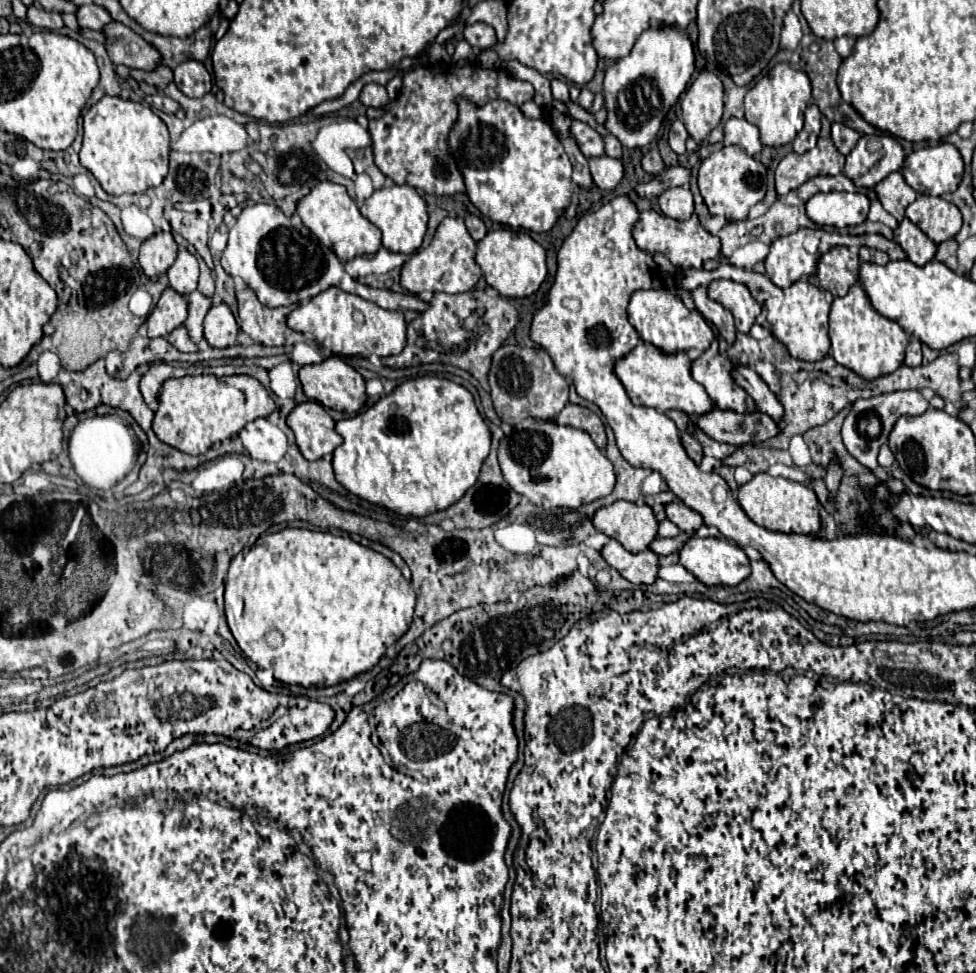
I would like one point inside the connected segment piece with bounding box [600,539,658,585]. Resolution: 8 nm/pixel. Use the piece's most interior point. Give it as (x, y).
(642, 567)

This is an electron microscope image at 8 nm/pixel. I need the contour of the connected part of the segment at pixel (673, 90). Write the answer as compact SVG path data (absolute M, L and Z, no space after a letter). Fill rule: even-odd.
M662 27L656 31L654 29L644 31L636 39L630 55L618 59L612 67L606 69L602 93L604 93L604 109L606 109L608 117L606 117L604 127L628 149L648 145L650 141L656 139L666 113L678 101L680 93L686 89L686 85L692 77L692 71L694 71L694 47L692 47L692 41L688 39L686 33L678 31L676 27Z

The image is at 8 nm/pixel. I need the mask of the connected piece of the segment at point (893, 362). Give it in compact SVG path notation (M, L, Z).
M854 283L844 297L836 297L832 301L828 335L830 335L830 355L840 365L852 369L854 373L870 381L896 371L904 363L904 349L910 341L908 333L898 323L874 311L860 283Z

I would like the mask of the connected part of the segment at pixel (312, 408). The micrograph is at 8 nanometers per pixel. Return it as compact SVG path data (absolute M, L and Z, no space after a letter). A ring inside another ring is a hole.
M316 401L298 403L286 423L294 431L296 445L308 461L332 453L342 443L342 437L334 431L334 419Z

